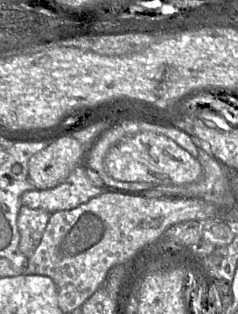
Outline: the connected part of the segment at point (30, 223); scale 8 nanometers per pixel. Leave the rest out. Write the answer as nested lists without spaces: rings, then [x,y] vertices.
[[[27,206],[20,208],[17,225],[20,234],[19,251],[30,258],[38,246],[51,214]]]

